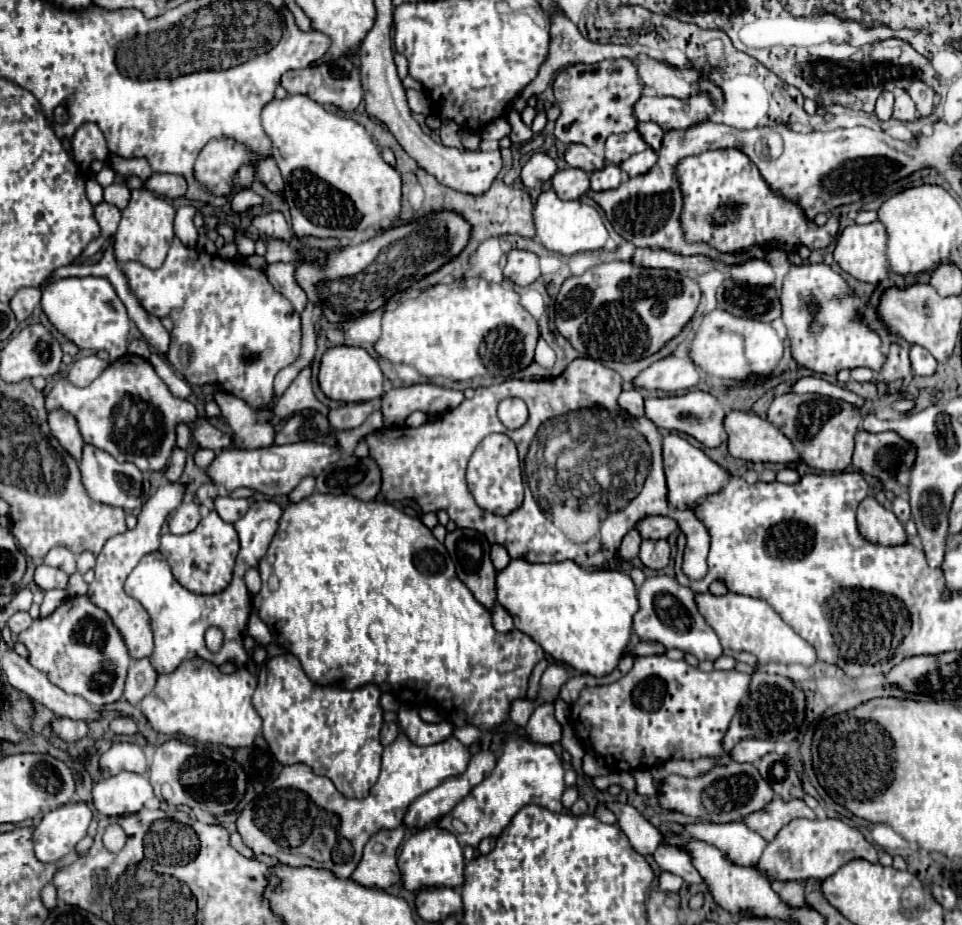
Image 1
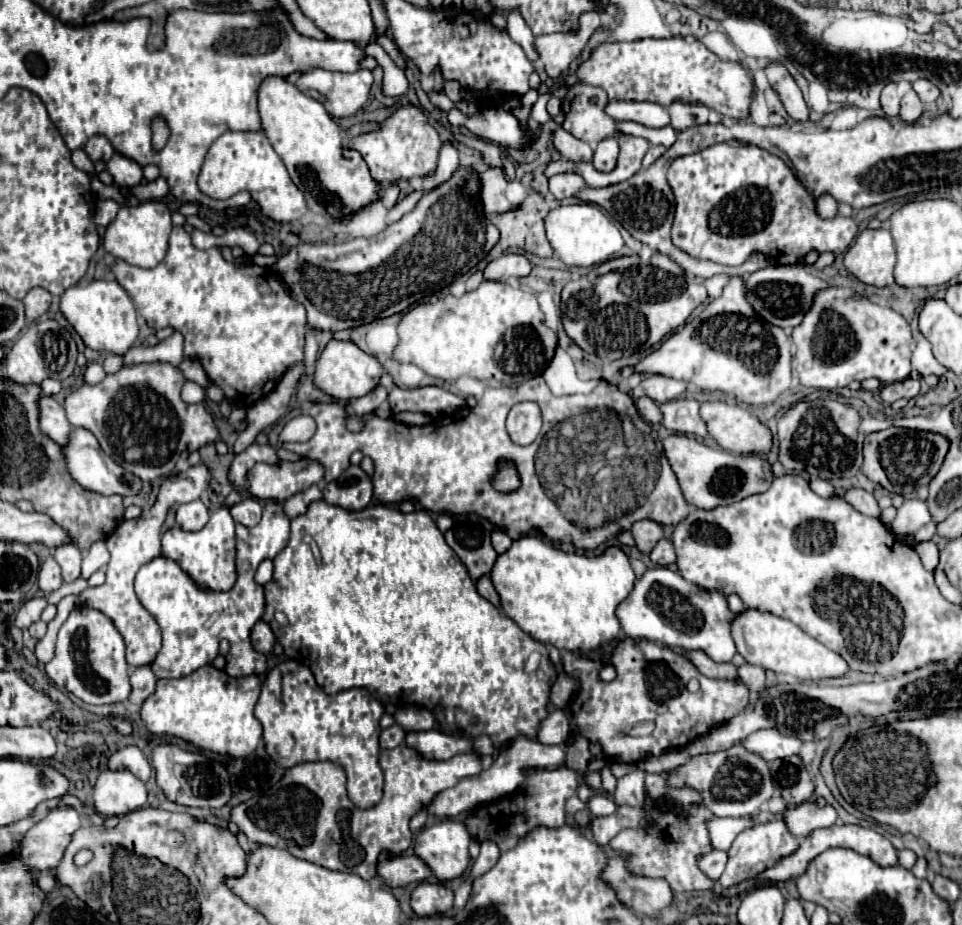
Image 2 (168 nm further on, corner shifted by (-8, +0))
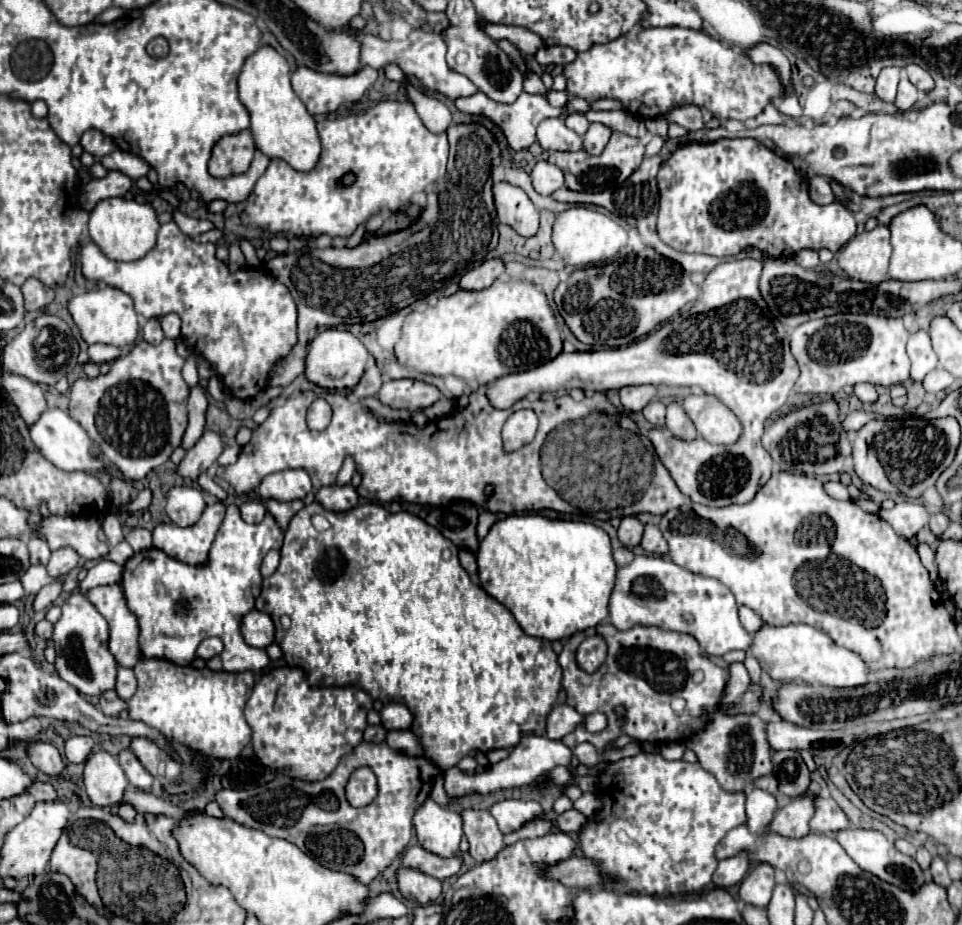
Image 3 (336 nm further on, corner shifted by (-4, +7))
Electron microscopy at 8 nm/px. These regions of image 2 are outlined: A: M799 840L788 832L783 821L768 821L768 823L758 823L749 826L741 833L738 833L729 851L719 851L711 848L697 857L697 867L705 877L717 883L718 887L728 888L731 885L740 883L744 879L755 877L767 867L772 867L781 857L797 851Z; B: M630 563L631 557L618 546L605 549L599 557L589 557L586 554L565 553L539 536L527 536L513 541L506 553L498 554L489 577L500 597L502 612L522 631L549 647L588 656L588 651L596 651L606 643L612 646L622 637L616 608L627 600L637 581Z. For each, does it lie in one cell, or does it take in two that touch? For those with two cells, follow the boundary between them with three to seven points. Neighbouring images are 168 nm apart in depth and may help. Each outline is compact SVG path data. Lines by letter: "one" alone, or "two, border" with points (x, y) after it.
A: two, border (727, 852), (726, 863), (717, 883)
B: one

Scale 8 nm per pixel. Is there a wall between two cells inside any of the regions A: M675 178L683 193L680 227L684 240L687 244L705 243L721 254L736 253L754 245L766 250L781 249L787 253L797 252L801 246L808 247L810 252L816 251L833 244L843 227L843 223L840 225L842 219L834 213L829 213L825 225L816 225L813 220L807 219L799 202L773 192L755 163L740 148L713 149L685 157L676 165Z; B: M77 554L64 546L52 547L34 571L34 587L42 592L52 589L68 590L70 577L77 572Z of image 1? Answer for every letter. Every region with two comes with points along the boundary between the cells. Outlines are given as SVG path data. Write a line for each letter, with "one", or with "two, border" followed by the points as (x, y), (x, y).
A: one
B: two, border (40, 562), (56, 566), (70, 576)

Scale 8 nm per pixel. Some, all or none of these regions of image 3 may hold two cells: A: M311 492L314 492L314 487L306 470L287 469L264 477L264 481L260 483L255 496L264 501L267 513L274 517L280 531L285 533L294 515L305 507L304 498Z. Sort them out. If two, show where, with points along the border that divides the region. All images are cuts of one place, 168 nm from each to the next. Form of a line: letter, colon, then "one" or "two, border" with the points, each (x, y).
A: two, border (303, 500), (278, 501), (271, 498), (264, 502)

